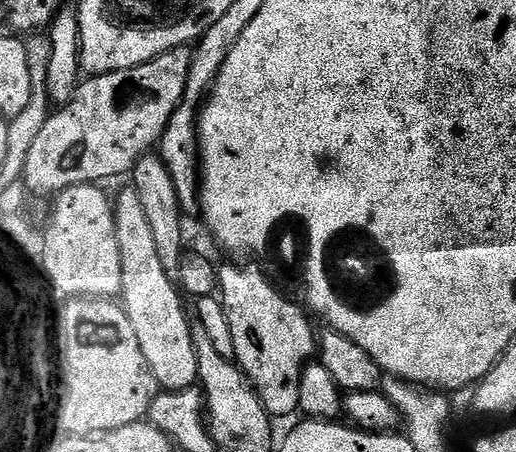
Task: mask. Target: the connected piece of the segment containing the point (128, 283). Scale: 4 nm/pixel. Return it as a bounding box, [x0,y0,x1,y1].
[114,189,199,391]

